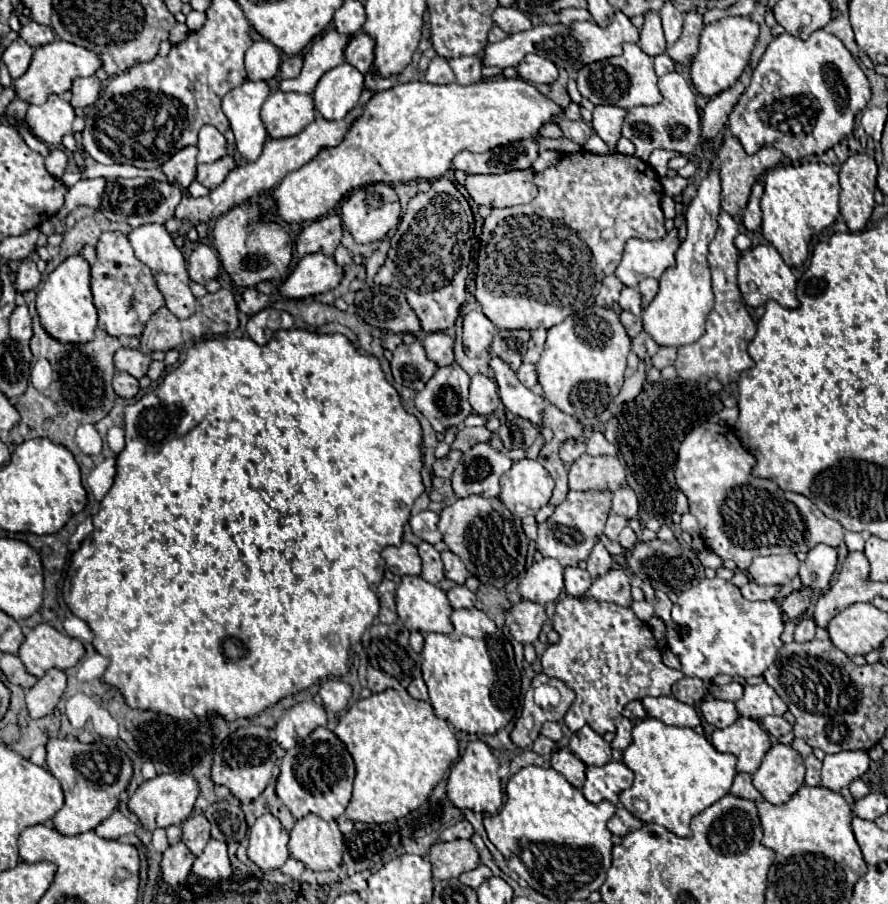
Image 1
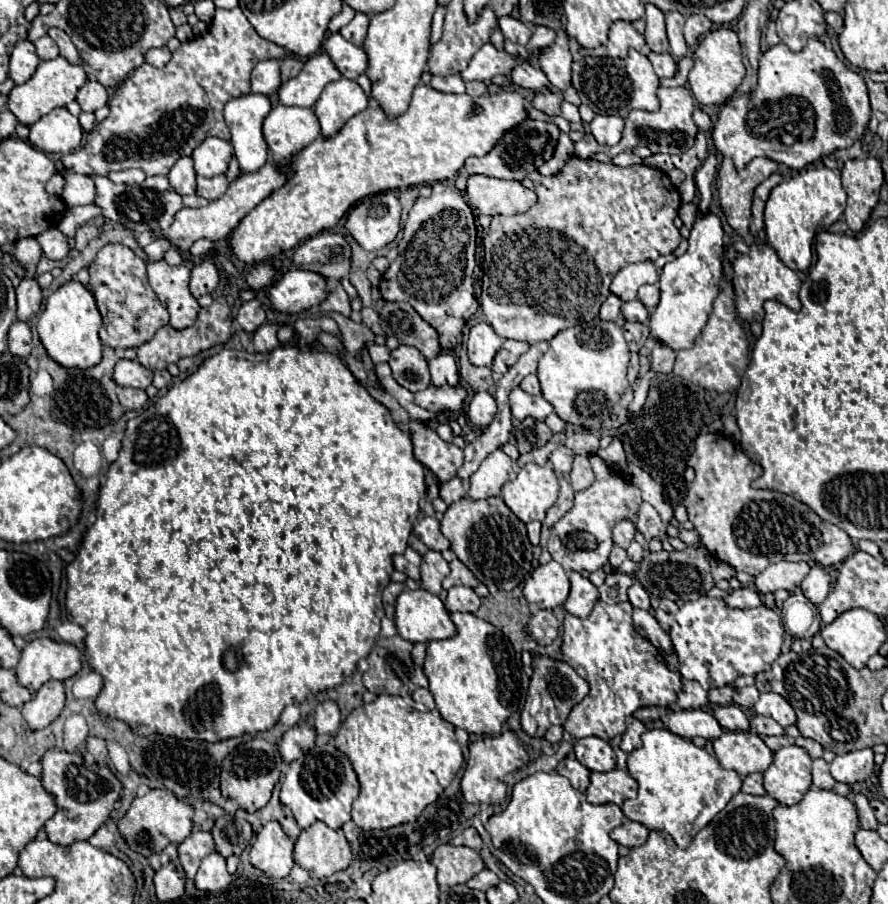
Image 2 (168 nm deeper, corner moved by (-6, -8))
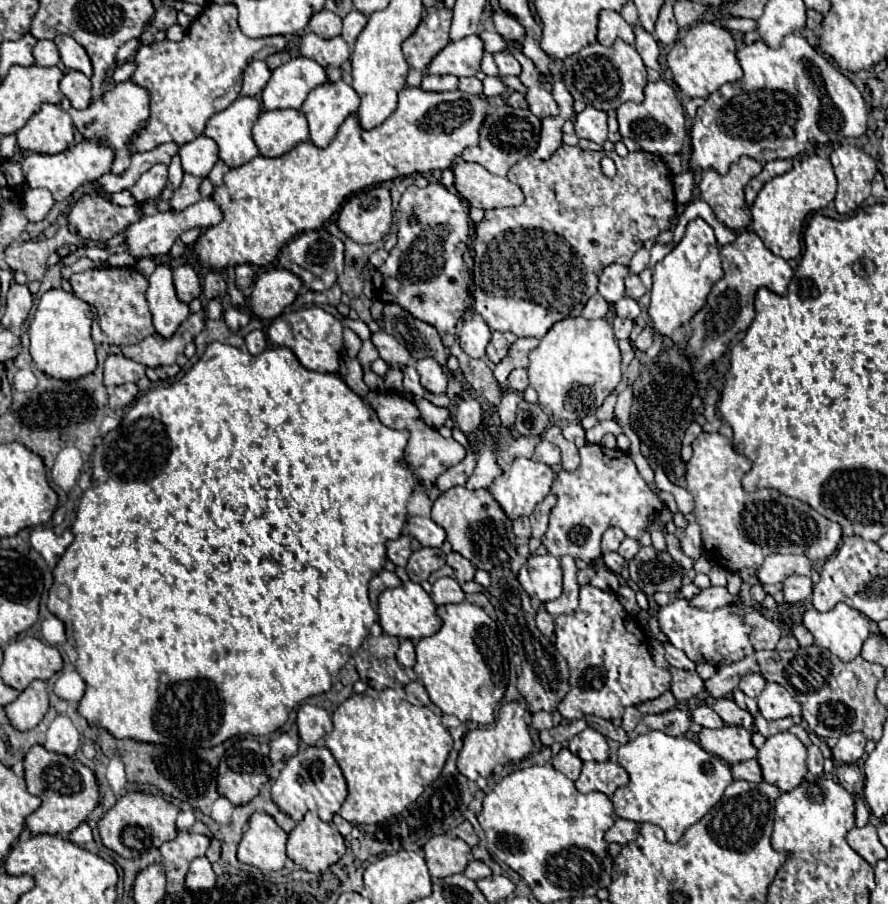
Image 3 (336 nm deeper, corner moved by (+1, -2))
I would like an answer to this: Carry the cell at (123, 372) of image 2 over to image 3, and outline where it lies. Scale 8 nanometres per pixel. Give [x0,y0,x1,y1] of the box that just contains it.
[105,354,145,386]

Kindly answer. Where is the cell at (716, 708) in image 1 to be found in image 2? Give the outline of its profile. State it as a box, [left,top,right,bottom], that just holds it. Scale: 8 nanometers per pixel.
[714,704,750,730]

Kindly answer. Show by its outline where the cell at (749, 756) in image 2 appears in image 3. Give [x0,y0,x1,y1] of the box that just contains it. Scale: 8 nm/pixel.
[699,726,757,764]

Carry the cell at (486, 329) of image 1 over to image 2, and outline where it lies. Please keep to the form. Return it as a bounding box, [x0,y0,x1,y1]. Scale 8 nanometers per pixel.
[468,322,502,366]

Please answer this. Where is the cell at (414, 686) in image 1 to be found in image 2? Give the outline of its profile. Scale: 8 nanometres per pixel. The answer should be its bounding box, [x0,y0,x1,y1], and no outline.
[412,688,435,712]

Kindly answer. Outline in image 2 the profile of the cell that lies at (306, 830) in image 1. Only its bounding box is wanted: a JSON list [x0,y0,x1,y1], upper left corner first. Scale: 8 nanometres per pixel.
[294,822,352,878]

